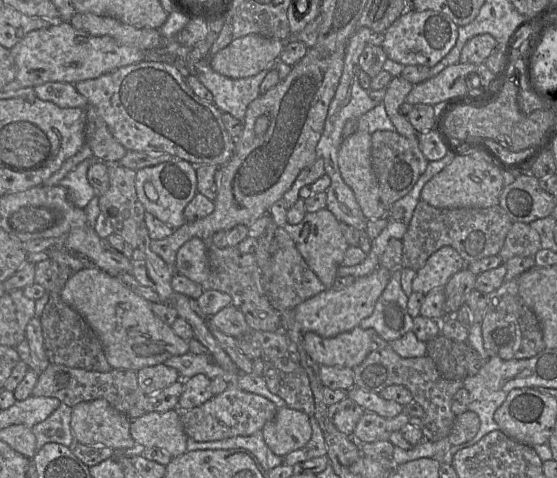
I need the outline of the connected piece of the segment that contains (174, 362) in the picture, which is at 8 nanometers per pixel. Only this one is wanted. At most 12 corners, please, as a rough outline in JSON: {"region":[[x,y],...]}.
{"region":[[187,352],[164,362],[182,379],[204,374],[209,379],[230,374],[206,354]]}

